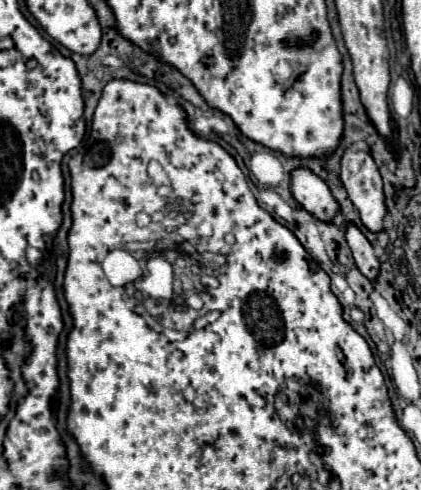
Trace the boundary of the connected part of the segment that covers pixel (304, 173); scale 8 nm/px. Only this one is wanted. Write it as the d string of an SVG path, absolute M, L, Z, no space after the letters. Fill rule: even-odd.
M307 167L291 171L293 199L321 221L331 221L339 213L339 205L333 199L327 183Z

